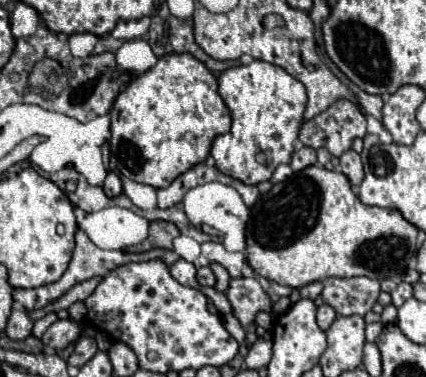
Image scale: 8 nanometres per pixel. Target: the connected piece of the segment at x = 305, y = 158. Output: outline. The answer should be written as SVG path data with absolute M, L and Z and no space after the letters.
M301 147L299 151L293 153L293 159L291 159L293 171L301 171L309 165L317 165L317 151L313 147Z

